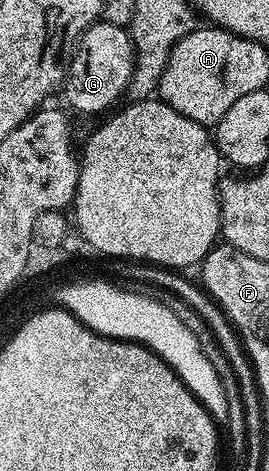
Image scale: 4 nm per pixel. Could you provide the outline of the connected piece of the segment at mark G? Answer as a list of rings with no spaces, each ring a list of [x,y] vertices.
[[[98,20],[84,30],[84,35],[76,44],[76,53],[72,55],[72,62],[68,65],[68,76],[64,80],[62,94],[68,97],[69,104],[78,113],[103,115],[117,105],[115,102],[119,98],[125,97],[128,81],[135,67],[136,53],[127,29]]]

